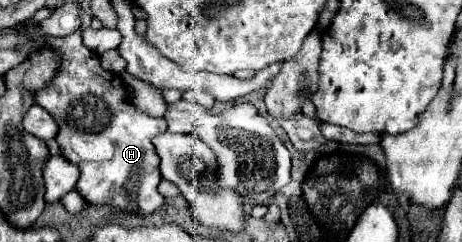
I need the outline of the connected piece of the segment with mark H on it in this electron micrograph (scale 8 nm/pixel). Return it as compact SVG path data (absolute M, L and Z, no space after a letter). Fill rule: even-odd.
M81 32L45 40L39 50L45 48L59 50L63 64L57 78L39 90L35 100L59 124L57 142L63 148L63 158L81 170L77 192L89 204L107 204L139 216L159 210L163 206L163 196L157 190L161 182L159 156L151 140L167 130L165 118L149 116L129 102L121 76L101 68L99 54L83 44Z

